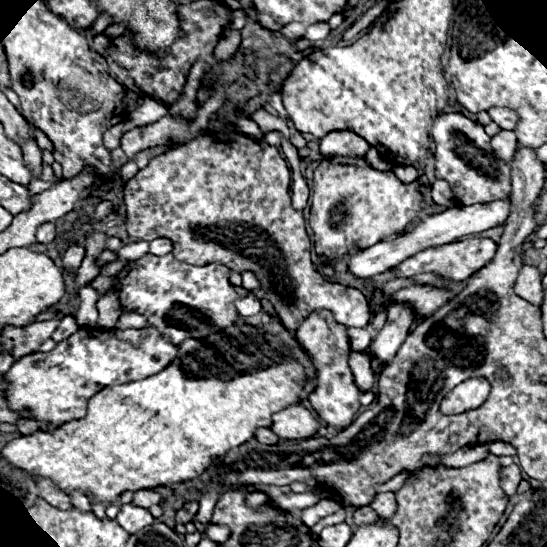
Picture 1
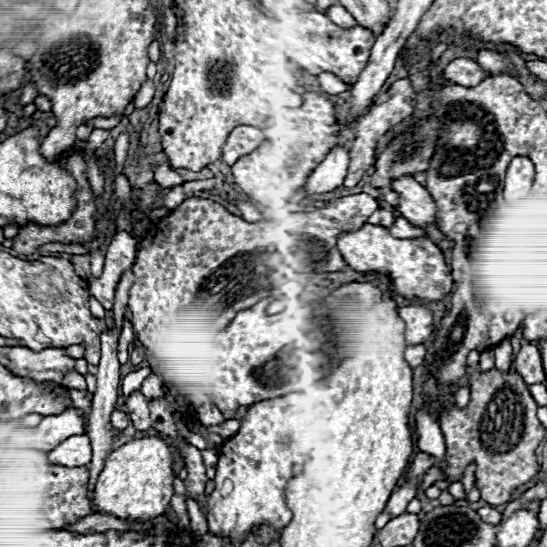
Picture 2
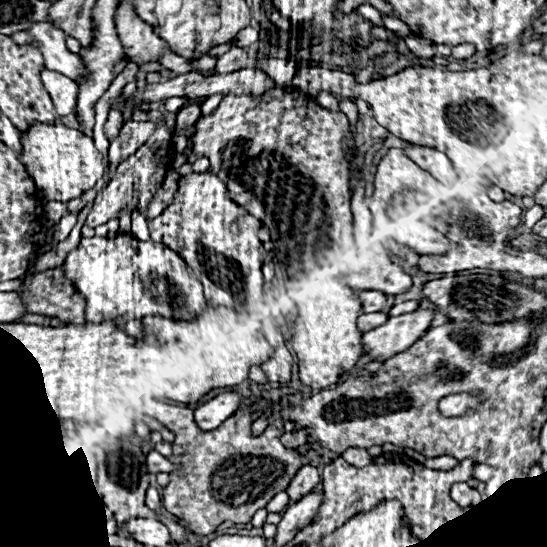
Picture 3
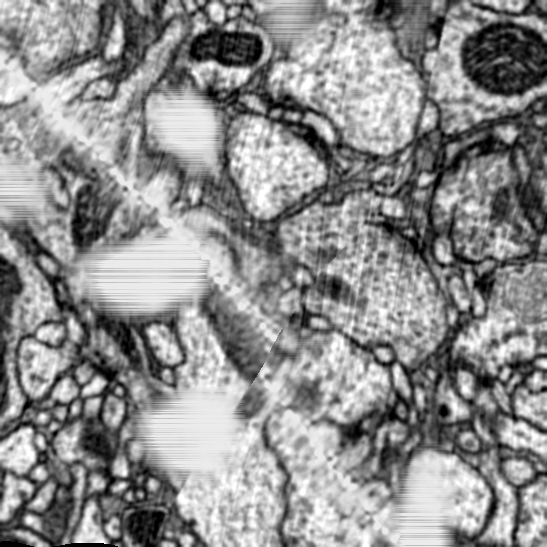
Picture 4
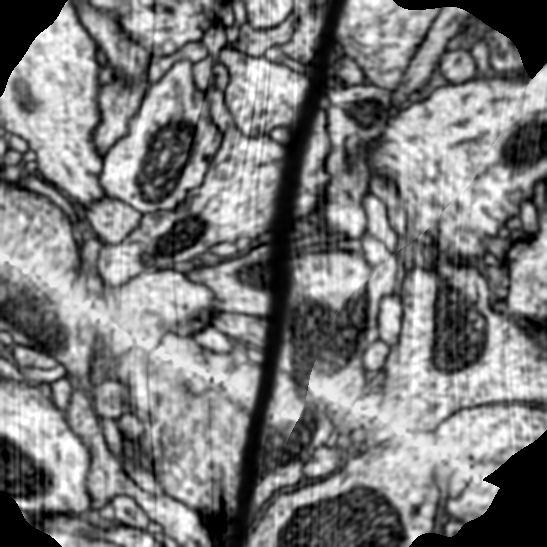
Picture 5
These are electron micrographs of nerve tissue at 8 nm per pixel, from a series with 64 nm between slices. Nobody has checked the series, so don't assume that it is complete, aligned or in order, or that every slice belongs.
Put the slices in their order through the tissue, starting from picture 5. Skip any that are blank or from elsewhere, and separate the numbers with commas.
5, 3, 2, 1, 4

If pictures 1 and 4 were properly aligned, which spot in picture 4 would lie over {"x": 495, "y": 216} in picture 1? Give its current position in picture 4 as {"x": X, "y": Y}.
{"x": 178, "y": 74}

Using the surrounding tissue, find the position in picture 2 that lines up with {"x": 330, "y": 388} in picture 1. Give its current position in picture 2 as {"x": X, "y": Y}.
{"x": 410, "y": 265}

